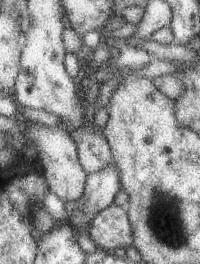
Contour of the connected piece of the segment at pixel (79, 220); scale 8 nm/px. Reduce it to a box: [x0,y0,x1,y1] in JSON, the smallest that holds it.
[68,162,122,232]

